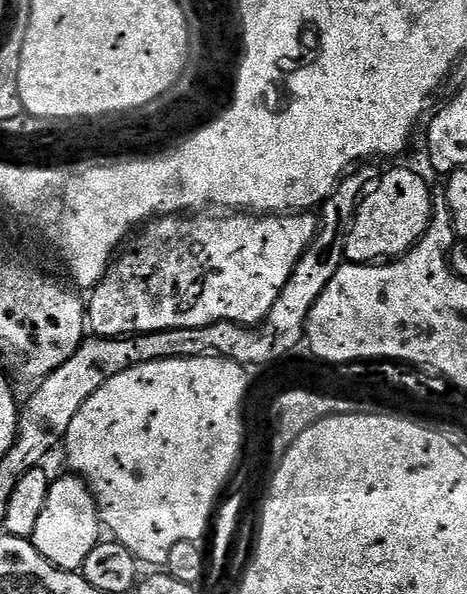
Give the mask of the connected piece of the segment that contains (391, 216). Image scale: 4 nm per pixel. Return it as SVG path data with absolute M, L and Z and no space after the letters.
M388 170L375 186L376 183L361 197L352 229L344 241L344 256L347 261L375 264L381 260L398 258L407 250L411 250L414 243L424 235L432 219L433 187L428 186L427 180L422 175L415 174L412 170Z

